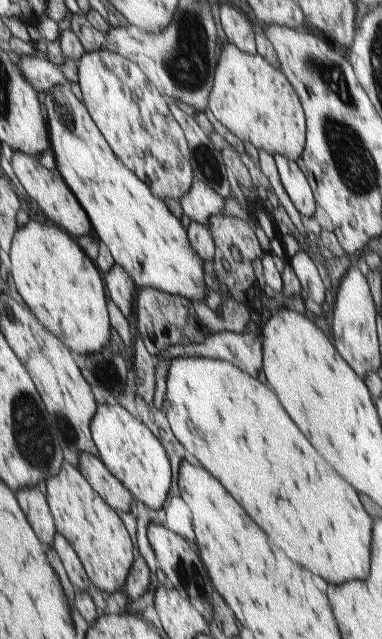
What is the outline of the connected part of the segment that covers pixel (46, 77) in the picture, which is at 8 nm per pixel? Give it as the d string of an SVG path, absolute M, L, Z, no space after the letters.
M37 53L26 57L20 56L19 59L22 63L22 74L30 81L32 88L38 88L38 94L46 94L52 86L69 83L59 66L50 62L44 55Z

